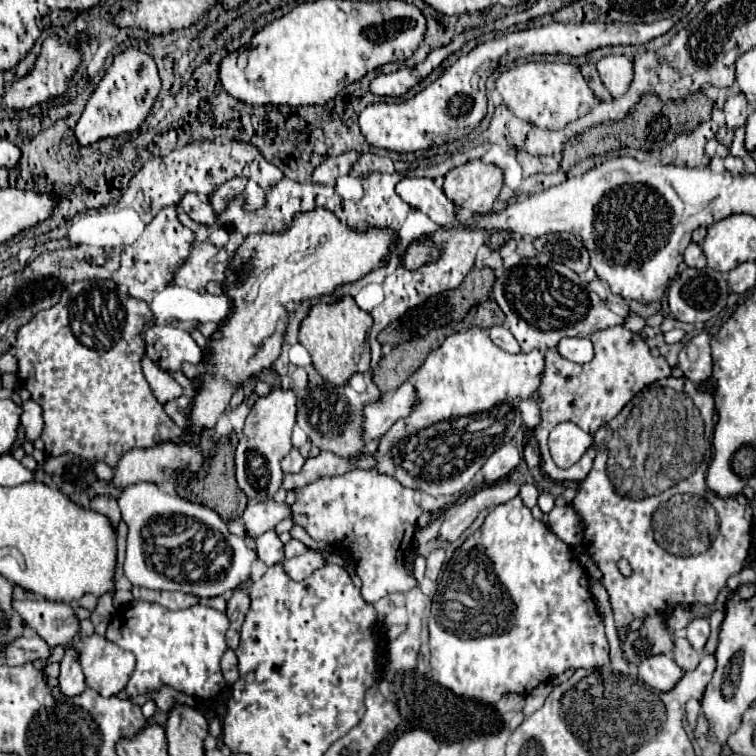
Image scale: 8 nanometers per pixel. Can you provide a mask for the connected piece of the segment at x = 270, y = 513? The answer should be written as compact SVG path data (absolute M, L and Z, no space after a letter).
M260 502L260 504L248 504L242 514L242 524L246 528L246 538L258 538L268 530L274 530L274 526L290 516L290 508L286 504Z

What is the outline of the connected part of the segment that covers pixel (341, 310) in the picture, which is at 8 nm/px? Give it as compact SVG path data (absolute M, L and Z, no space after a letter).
M346 296L336 304L316 304L300 326L298 340L312 356L316 372L332 386L346 384L354 374L366 374L370 370L370 344L368 332L372 328L372 316L360 310L354 298Z

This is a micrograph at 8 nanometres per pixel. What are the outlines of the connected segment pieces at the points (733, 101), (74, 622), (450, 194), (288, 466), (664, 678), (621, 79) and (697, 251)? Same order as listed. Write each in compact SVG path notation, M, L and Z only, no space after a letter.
M734 92L728 96L724 104L724 114L726 114L726 124L728 128L738 128L744 126L748 120L748 100L742 96L742 92Z
M32 598L12 600L12 608L48 646L66 646L78 634L78 618L70 604Z
M472 160L466 162L464 166L458 166L454 170L450 170L444 178L444 194L450 202L454 202L454 216L456 216L456 226L462 226L466 222L470 222L472 216L478 214L488 214L492 212L492 206L500 194L500 188L504 184L502 172L500 168L492 166L492 164L484 164L480 160Z
M292 448L290 454L282 460L282 470L284 470L284 474L288 474L288 472L300 472L302 464L304 464L304 458L300 456L300 452L296 448Z
M658 654L658 656L650 656L650 658L642 660L638 664L638 674L652 688L666 692L682 678L684 672L676 666L676 662L670 656Z
M616 54L604 56L602 60L598 60L596 68L604 86L612 96L620 96L628 90L634 72L632 72L632 62L626 56L616 56Z
M692 242L692 244L686 248L686 252L684 252L684 262L686 262L688 266L694 266L694 268L704 268L704 266L706 266L706 256L704 256L700 244L694 244L694 242Z

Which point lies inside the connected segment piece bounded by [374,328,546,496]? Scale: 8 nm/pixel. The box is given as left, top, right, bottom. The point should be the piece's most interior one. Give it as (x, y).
(467, 376)

